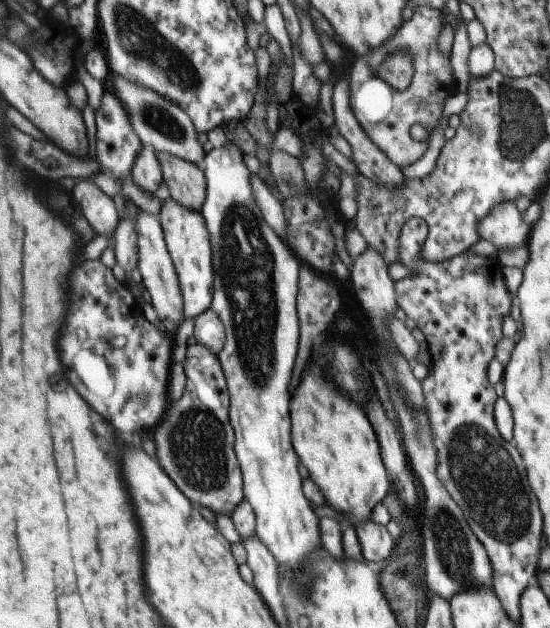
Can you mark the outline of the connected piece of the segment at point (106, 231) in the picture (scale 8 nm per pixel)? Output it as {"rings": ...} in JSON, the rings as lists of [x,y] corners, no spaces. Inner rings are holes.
{"rings":[[[81,181],[73,189],[73,195],[91,227],[99,235],[107,236],[113,241],[112,237],[120,219],[113,198],[89,181]]]}

